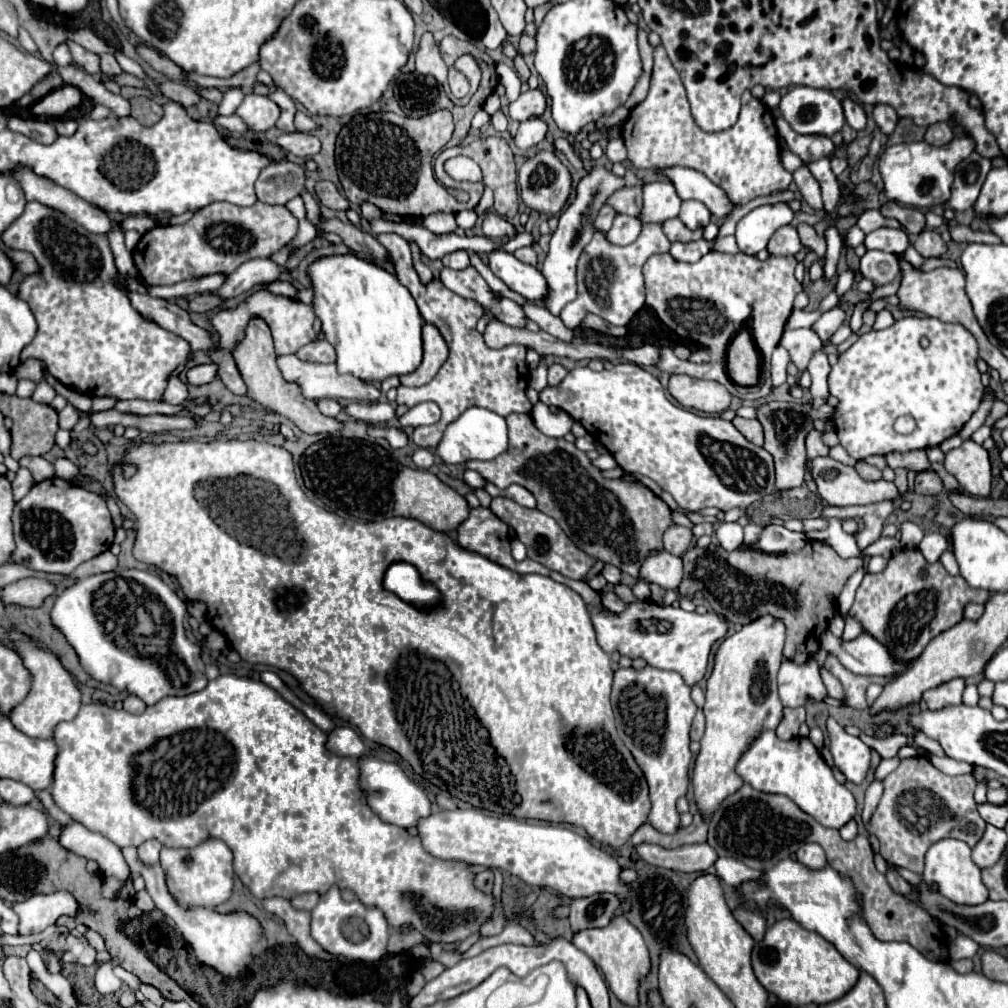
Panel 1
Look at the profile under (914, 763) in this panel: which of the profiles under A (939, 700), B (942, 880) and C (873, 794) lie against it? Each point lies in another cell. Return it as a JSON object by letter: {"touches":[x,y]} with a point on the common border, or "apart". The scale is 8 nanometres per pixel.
{"A":"apart","B":{"touches":[940,839]},"C":{"touches":[877,804]}}

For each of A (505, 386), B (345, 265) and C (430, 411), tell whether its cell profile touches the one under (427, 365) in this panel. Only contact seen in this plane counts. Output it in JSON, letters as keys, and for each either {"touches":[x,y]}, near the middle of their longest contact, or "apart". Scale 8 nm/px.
{"A":{"touches":[441,364]},"B":{"touches":[422,353]},"C":"apart"}

